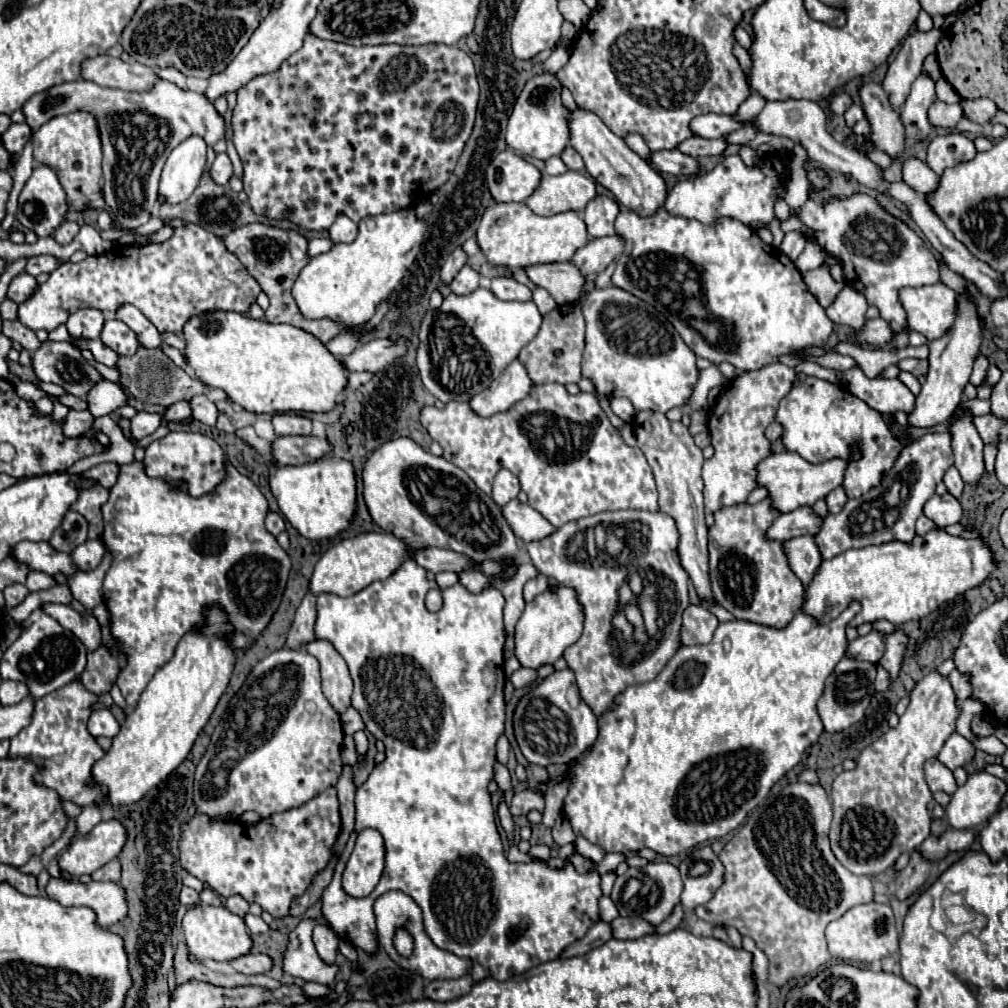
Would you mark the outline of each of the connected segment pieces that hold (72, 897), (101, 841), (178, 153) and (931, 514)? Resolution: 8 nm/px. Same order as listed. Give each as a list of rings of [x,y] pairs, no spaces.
[[[51,878],[45,888],[47,896],[63,906],[89,906],[97,914],[99,926],[111,926],[127,916],[127,896],[119,882],[67,882]]]
[[[115,820],[99,822],[89,834],[77,836],[59,856],[59,870],[69,872],[73,878],[93,874],[99,866],[119,856],[123,848],[125,830]]]
[[[189,136],[177,148],[173,148],[163,166],[159,184],[159,194],[165,196],[167,204],[183,202],[193,194],[201,180],[205,162],[207,144],[201,136]]]
[[[951,494],[945,496],[931,496],[923,508],[923,514],[927,518],[931,518],[939,528],[945,526],[953,526],[963,518],[963,508],[959,504],[957,498],[953,498]]]

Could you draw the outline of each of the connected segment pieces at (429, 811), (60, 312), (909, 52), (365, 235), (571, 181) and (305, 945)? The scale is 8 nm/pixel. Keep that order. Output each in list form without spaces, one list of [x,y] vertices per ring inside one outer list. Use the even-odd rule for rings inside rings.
[[[405,560],[389,578],[385,580],[377,580],[373,584],[369,584],[367,588],[363,588],[361,592],[349,596],[349,598],[341,598],[335,594],[319,594],[317,596],[317,624],[315,624],[315,636],[317,638],[325,638],[329,640],[337,652],[345,658],[351,678],[355,682],[355,690],[353,690],[353,698],[351,704],[353,708],[361,714],[365,730],[369,730],[375,738],[379,738],[385,744],[385,762],[379,764],[367,778],[367,782],[363,786],[359,786],[357,796],[355,796],[355,806],[357,806],[357,818],[355,818],[355,826],[347,841],[345,850],[341,852],[335,872],[333,872],[333,880],[331,884],[325,888],[323,892],[323,918],[327,920],[327,924],[331,926],[331,930],[347,940],[351,946],[355,946],[357,950],[363,950],[369,956],[377,954],[379,948],[379,938],[377,938],[377,928],[375,928],[375,914],[373,914],[373,902],[389,892],[389,890],[401,890],[407,896],[411,896],[415,900],[415,904],[421,908],[423,912],[423,926],[425,926],[425,934],[433,940],[433,944],[441,950],[447,950],[455,956],[461,958],[469,958],[473,962],[479,960],[479,964],[483,964],[485,968],[491,970],[491,976],[495,980],[511,980],[513,976],[519,976],[523,972],[527,972],[529,968],[535,968],[543,962],[555,960],[557,956],[561,956],[561,952],[571,946],[573,942],[581,940],[587,930],[601,920],[599,916],[599,898],[601,894],[601,876],[591,870],[587,874],[581,874],[575,870],[575,866],[569,862],[567,868],[551,868],[545,860],[533,860],[533,862],[509,862],[505,858],[505,854],[501,852],[503,844],[501,844],[501,836],[497,832],[497,824],[495,824],[495,810],[491,804],[491,796],[489,796],[489,782],[493,780],[495,772],[495,744],[499,740],[499,736],[503,734],[503,722],[505,722],[505,672],[503,672],[503,644],[505,644],[505,632],[503,632],[503,594],[495,588],[487,588],[481,594],[469,594],[467,590],[463,590],[461,584],[455,584],[451,588],[445,588],[441,592],[443,596],[443,606],[437,612],[429,612],[425,608],[425,596],[431,588],[435,588],[435,580],[427,578],[425,568],[421,568],[417,562],[413,560]],[[363,828],[375,828],[381,832],[383,840],[385,840],[385,870],[383,876],[379,880],[379,884],[375,886],[375,890],[367,896],[367,898],[351,898],[343,892],[341,888],[341,874],[345,868],[345,862],[349,858],[349,852],[353,850],[357,838],[357,832]]]
[[[189,224],[161,244],[115,246],[101,256],[89,256],[79,264],[63,262],[49,280],[23,304],[19,322],[31,330],[55,330],[77,308],[95,308],[115,316],[123,304],[139,308],[161,334],[183,334],[189,318],[217,310],[247,314],[261,292],[259,282],[247,272],[223,240],[205,228]]]
[[[933,28],[931,32],[915,30],[903,40],[897,58],[891,62],[887,76],[883,80],[883,86],[895,110],[903,106],[913,80],[923,72],[923,62],[929,54],[935,52],[939,38],[941,38],[941,30]]]
[[[413,206],[391,212],[389,216],[363,218],[353,242],[335,244],[301,270],[293,286],[301,314],[305,318],[331,318],[347,326],[371,320],[377,304],[395,290],[415,262],[427,228],[427,220],[419,218]]]
[[[567,170],[559,176],[543,174],[539,190],[527,200],[527,206],[539,216],[553,216],[559,212],[581,212],[597,196],[593,178]]]
[[[303,920],[291,932],[291,944],[283,954],[283,972],[305,982],[331,986],[337,976],[337,966],[327,964],[319,958],[311,940],[313,926],[315,926],[313,920]]]

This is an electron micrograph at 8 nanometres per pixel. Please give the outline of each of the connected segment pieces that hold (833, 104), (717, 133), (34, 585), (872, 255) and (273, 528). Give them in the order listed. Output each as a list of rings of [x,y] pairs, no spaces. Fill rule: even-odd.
[[[837,92],[829,98],[829,110],[835,112],[835,114],[843,114],[847,108],[851,106],[851,98],[845,94],[845,92]]]
[[[703,114],[691,122],[691,130],[695,130],[701,138],[723,138],[729,136],[733,130],[739,130],[743,124],[735,122],[733,116],[723,114]]]
[[[31,570],[29,576],[27,576],[27,582],[25,586],[29,588],[29,592],[37,592],[37,590],[47,590],[47,588],[53,588],[57,586],[57,580],[45,572],[37,572],[37,570]]]
[[[861,192],[845,198],[829,196],[823,204],[809,198],[797,212],[791,210],[791,216],[811,228],[809,238],[815,238],[827,254],[839,260],[845,284],[861,292],[867,304],[879,310],[895,334],[907,332],[907,314],[899,300],[901,288],[939,282],[939,264],[927,244],[905,222],[889,214],[873,196]]]
[[[269,512],[267,518],[265,518],[265,528],[267,528],[267,532],[271,532],[273,536],[277,536],[277,534],[281,534],[281,532],[285,530],[285,522],[283,522],[283,518],[281,518],[279,514]]]

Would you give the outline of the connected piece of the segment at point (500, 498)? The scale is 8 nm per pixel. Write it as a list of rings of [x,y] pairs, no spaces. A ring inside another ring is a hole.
[[[499,470],[499,474],[495,476],[495,482],[493,482],[493,500],[499,504],[499,506],[505,506],[509,500],[517,498],[519,494],[519,480],[515,474],[511,474],[509,470]]]

